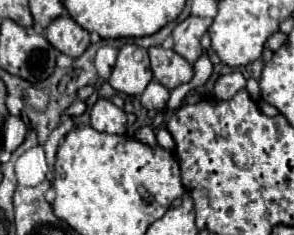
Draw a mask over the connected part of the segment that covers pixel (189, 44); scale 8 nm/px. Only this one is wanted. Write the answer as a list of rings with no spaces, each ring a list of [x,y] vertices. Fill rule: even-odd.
[[[189,16],[187,20],[179,22],[173,28],[173,40],[175,40],[173,50],[193,64],[203,52],[201,36],[209,30],[211,24],[213,24],[213,18],[197,18],[197,16]]]

